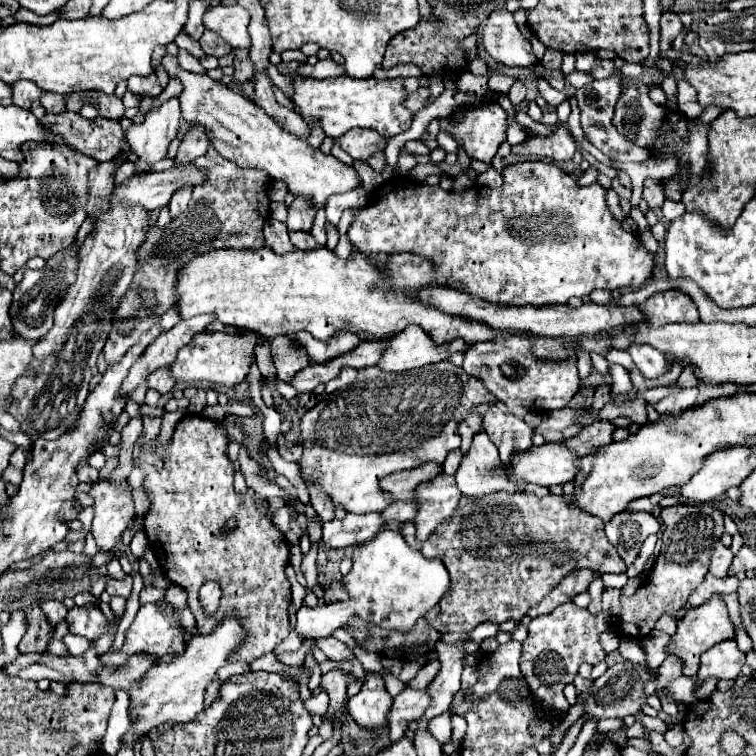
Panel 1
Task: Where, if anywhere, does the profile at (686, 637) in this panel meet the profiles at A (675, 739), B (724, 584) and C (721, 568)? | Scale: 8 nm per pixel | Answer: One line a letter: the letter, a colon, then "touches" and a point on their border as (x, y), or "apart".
A: apart
B: touches (708, 600)
C: apart

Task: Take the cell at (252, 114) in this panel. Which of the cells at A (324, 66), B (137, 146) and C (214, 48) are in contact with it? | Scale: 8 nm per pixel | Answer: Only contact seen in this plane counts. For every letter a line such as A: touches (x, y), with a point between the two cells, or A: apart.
A: apart
B: touches (179, 106)
C: apart

